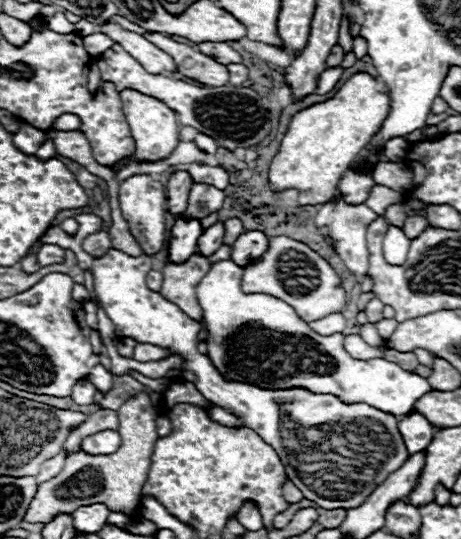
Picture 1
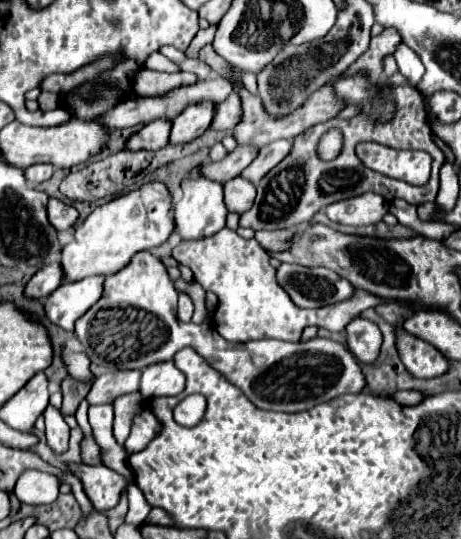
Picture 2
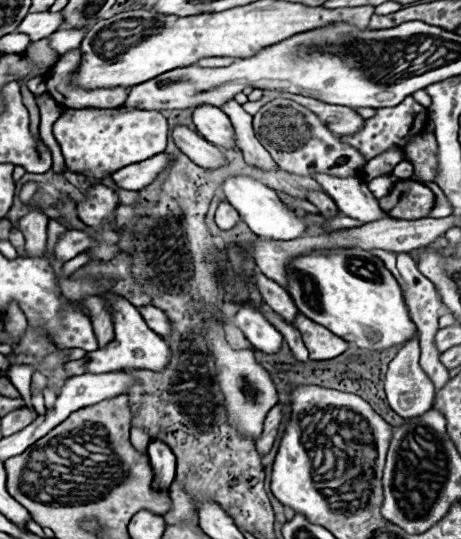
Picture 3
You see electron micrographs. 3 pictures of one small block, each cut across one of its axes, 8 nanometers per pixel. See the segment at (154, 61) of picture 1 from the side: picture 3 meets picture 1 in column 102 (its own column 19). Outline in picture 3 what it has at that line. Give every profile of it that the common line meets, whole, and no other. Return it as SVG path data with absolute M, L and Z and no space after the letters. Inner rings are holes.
M34 12L34 14L28 14L20 22L18 32L26 34L32 42L36 42L36 40L42 40L42 38L48 38L50 34L54 34L54 30L58 30L60 24L62 24L62 14L60 12L56 12L56 14Z

